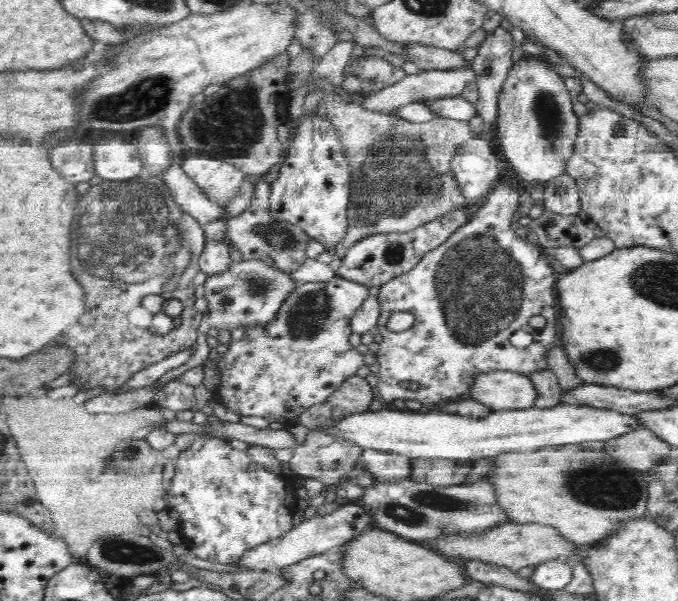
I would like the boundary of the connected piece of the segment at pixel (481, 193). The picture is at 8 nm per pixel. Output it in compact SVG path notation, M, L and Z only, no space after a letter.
M471 140L459 150L453 162L457 182L473 205L484 200L499 176L499 161L484 141Z

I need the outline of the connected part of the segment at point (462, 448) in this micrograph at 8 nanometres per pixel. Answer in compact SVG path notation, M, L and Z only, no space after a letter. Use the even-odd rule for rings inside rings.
M562 403L546 409L534 406L524 409L493 410L488 416L481 419L470 415L444 412L440 409L426 409L420 412L412 410L407 412L398 409L382 409L376 412L369 410L364 414L354 414L346 419L334 429L326 429L327 432L344 435L344 437L360 443L360 446L365 449L394 451L414 458L445 458L452 461L495 457L508 451L531 451L544 446L554 446L554 444L576 444L576 442L588 442L589 440L604 442L629 434L641 425L634 415L624 414L608 406L594 407L588 404L570 403Z

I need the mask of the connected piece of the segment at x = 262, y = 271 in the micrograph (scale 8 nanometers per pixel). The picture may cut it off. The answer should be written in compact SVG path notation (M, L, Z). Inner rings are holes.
M246 261L233 262L232 268L225 274L212 276L207 278L204 284L206 292L204 297L208 299L208 310L204 312L204 320L200 324L200 332L198 332L198 340L196 340L196 351L190 356L189 360L170 370L167 370L154 384L159 391L166 383L177 379L180 375L189 369L203 365L203 361L208 357L209 346L206 341L207 333L214 328L218 331L222 329L238 328L240 324L246 326L252 321L267 321L273 317L278 310L281 302L286 295L293 290L292 283L288 279L288 275L277 273L263 262Z

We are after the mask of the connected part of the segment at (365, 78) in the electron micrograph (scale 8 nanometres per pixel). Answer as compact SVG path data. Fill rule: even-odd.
M380 58L356 60L351 67L351 74L362 80L364 93L371 93L380 87L402 80L407 74L400 66Z

